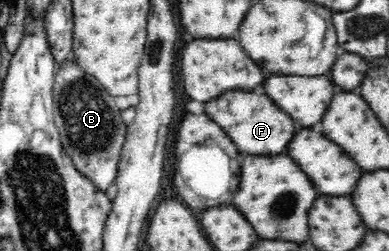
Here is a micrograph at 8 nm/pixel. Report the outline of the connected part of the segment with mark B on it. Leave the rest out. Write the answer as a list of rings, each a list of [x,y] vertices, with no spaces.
[[[74,58],[62,61],[54,77],[54,120],[63,148],[77,169],[107,190],[116,181],[128,125],[121,119],[115,98]]]

